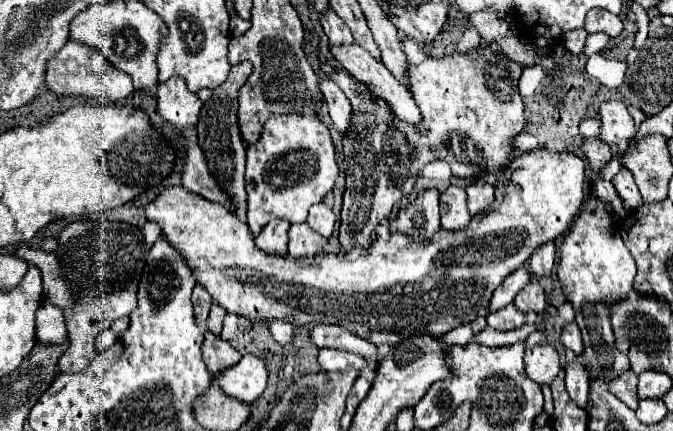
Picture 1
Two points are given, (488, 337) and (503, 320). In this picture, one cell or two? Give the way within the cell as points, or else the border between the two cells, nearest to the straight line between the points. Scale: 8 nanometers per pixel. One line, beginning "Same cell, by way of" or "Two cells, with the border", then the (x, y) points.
Two cells, with the border (487, 325), (491, 326), (494, 330), (509, 332), (521, 328), (522, 326), (524, 326), (524, 324), (527, 324)

